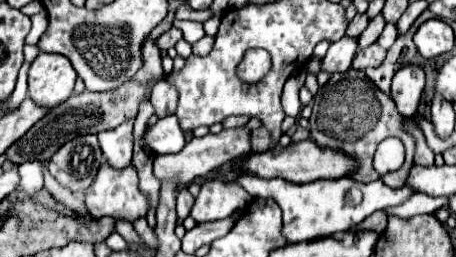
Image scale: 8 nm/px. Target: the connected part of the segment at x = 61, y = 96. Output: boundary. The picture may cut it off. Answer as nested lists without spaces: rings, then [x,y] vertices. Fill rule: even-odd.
[[[40,53],[28,71],[28,97],[44,109],[64,103],[76,83],[76,71],[64,55]]]

